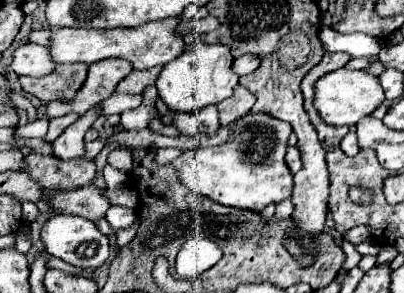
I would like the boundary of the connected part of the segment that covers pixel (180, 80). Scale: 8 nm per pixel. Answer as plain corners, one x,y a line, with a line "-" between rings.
192,43
184,51
166,63
156,79
160,97
172,111
190,111
196,113
210,103
220,103
232,95
232,89
238,85
238,75
232,71
232,49
228,45
206,45

